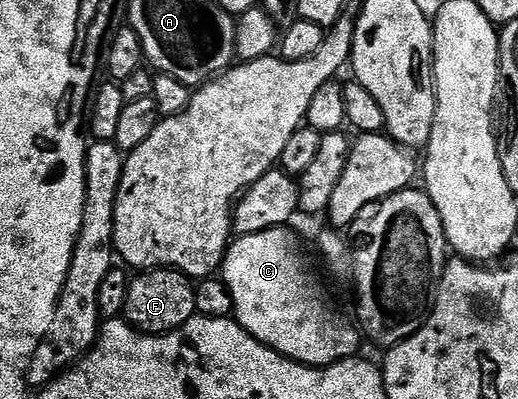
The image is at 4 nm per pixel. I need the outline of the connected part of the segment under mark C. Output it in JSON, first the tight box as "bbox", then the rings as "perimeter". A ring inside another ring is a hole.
{"bbox":[221,227,361,368],"perimeter":[[[290,227],[270,228],[257,234],[232,239],[227,255],[223,258],[221,279],[229,294],[233,294],[235,311],[233,319],[245,329],[257,342],[266,348],[280,352],[285,358],[306,364],[308,368],[327,368],[339,360],[349,360],[359,348],[361,332],[335,309],[333,301],[327,297],[317,273],[311,269],[307,256],[303,253],[303,244],[291,233]]]}

